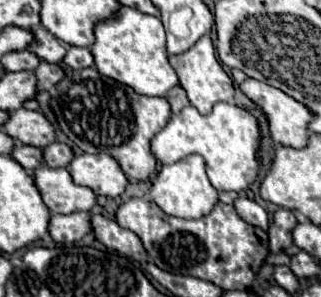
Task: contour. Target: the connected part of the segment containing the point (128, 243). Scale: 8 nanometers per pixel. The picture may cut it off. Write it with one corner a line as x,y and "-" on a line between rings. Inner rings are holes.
91,215
91,233
107,249
119,251
119,253
123,253
123,255
127,255
139,263
149,259
139,237
135,233
119,227
113,219
107,219
103,215

